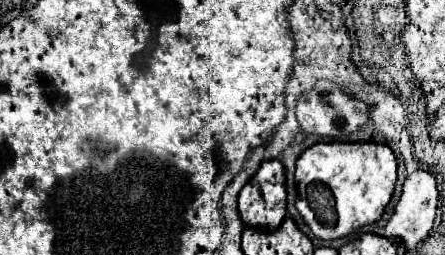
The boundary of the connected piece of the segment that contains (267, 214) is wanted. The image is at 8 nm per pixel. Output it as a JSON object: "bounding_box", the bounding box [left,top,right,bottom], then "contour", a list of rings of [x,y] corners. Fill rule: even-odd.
{"bounding_box":[239,161,285,231],"contour":[[[281,161],[263,163],[239,195],[239,215],[247,227],[275,231],[285,219],[285,171]]]}

